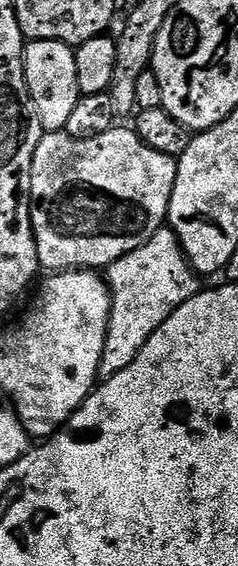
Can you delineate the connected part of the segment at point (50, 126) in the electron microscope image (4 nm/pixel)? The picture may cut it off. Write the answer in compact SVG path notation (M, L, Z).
M31 39L25 44L22 60L24 61L24 77L30 90L32 101L36 105L36 113L42 122L42 130L46 133L65 132L68 119L76 109L80 98L76 81L75 48L60 41L44 41Z

